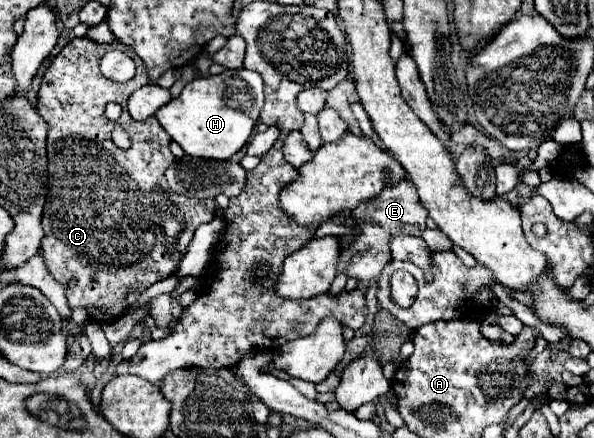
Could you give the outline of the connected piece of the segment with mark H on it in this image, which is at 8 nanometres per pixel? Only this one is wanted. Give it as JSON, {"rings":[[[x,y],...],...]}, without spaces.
{"rings":[[[234,69],[190,81],[180,97],[172,99],[156,113],[156,119],[184,153],[202,159],[228,159],[246,145],[262,105],[264,89],[260,75],[248,69]]]}

